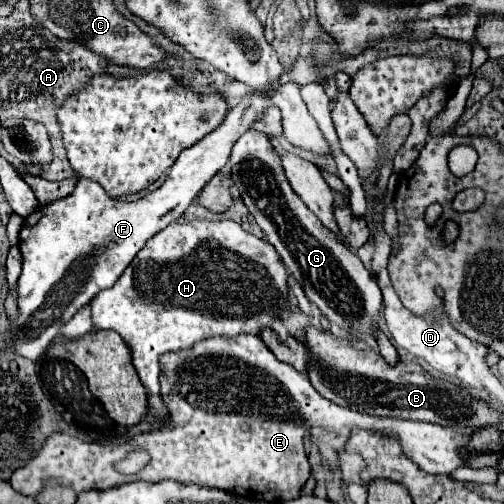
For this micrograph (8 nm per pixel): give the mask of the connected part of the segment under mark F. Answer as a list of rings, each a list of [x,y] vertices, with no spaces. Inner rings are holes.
[[[251,90],[245,94],[215,132],[179,154],[165,184],[137,202],[113,200],[93,180],[79,178],[71,196],[29,214],[19,232],[23,254],[23,270],[17,282],[19,316],[9,322],[15,352],[35,362],[57,336],[61,320],[67,324],[79,308],[89,304],[101,290],[111,288],[143,244],[175,222],[175,218],[183,216],[191,200],[227,164],[233,144],[261,120],[267,108],[267,92]]]

